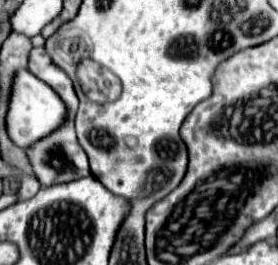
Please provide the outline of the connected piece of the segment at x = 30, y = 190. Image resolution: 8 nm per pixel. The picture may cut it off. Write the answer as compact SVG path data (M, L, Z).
M25 174L23 180L21 180L21 188L19 188L21 200L23 200L23 198L31 198L31 196L35 196L37 190L39 190L39 182L37 182L33 176Z

